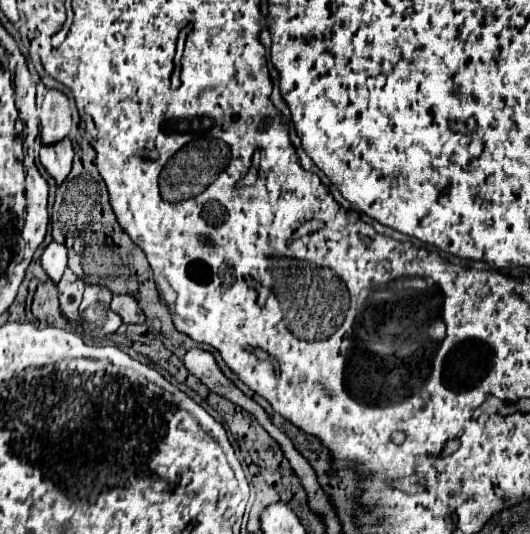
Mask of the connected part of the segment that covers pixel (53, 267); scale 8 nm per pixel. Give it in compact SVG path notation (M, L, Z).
M51 242L41 254L41 266L53 284L59 284L63 270L67 268L67 248L63 244Z

